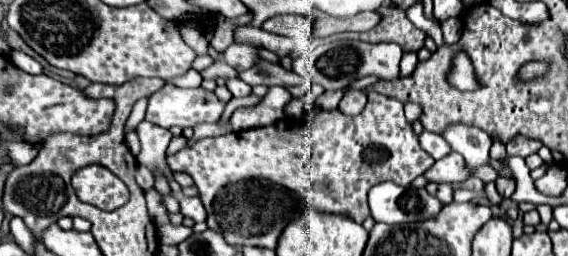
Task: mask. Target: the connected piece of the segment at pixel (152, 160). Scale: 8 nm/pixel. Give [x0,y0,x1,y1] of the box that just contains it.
[136,121,172,181]

